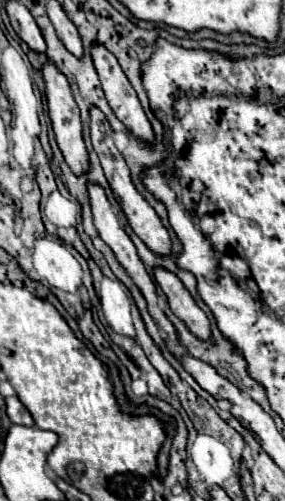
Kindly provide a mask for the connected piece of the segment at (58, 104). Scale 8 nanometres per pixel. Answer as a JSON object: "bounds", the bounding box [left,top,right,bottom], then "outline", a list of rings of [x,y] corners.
{"bounds":[44,61,90,175],"outline":[[[44,61],[44,81],[46,81],[46,99],[48,99],[50,119],[52,119],[52,127],[54,127],[54,133],[56,133],[58,147],[60,147],[68,167],[72,169],[72,173],[74,175],[84,175],[90,169],[90,157],[88,157],[88,149],[86,149],[84,139],[82,139],[80,111],[78,111],[78,105],[76,105],[76,101],[72,97],[68,79],[50,61]]]}

